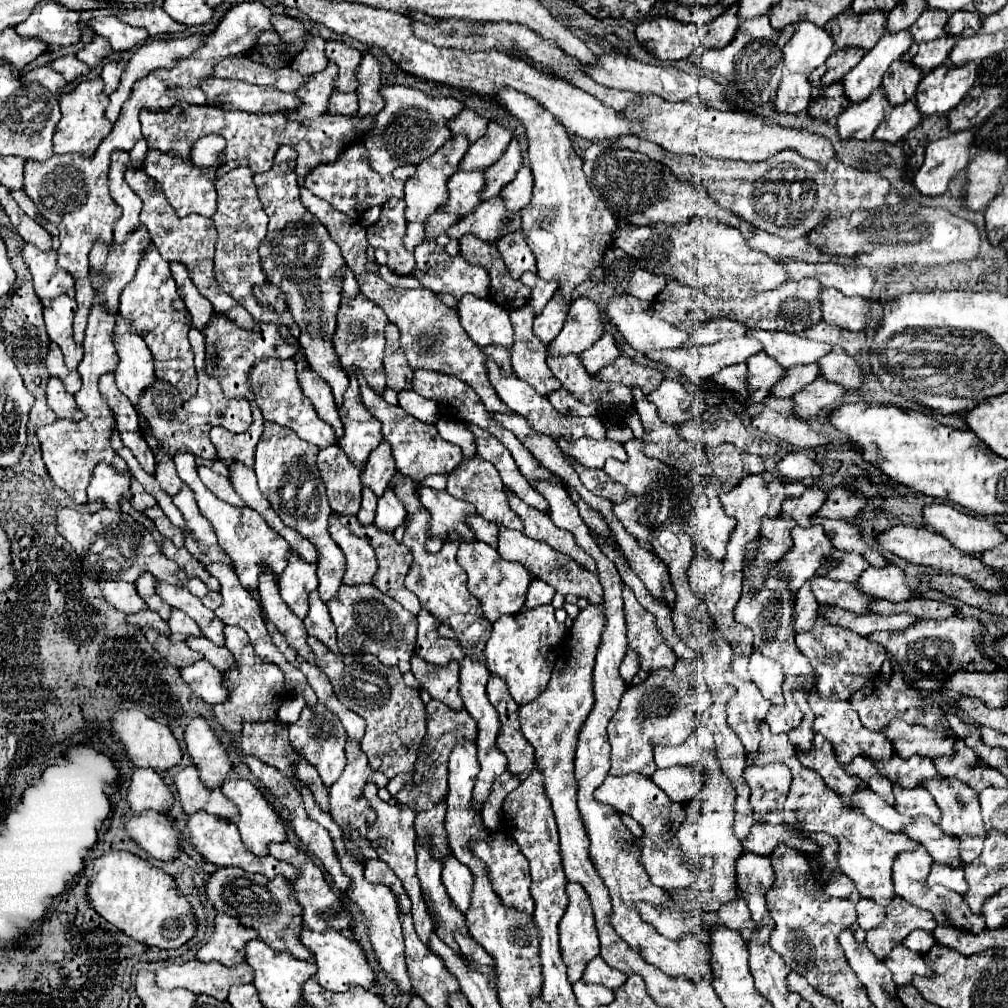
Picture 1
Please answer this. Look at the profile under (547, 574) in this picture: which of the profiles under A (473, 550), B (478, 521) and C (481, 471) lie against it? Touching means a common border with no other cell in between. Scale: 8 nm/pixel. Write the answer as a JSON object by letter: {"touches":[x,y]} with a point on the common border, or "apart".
{"A":{"touches":[511,561]},"B":{"touches":[497,536]},"C":{"touches":[509,527]}}

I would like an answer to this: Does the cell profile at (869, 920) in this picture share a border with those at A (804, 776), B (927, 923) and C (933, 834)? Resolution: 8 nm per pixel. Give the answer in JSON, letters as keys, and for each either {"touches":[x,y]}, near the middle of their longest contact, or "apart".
{"A":{"touches":[874,901]},"B":{"touches":[881,923]},"C":"apart"}

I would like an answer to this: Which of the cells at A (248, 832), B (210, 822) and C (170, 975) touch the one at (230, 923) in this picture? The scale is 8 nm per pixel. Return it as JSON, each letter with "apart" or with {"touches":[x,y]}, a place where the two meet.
{"A":"apart","B":"apart","C":{"touches":[218,962]}}

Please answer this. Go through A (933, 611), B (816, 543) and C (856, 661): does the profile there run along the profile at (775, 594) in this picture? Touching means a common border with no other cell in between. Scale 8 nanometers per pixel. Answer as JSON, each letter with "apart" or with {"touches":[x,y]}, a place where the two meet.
{"A":"apart","B":{"touches":[787,588]},"C":{"touches":[802,652]}}

